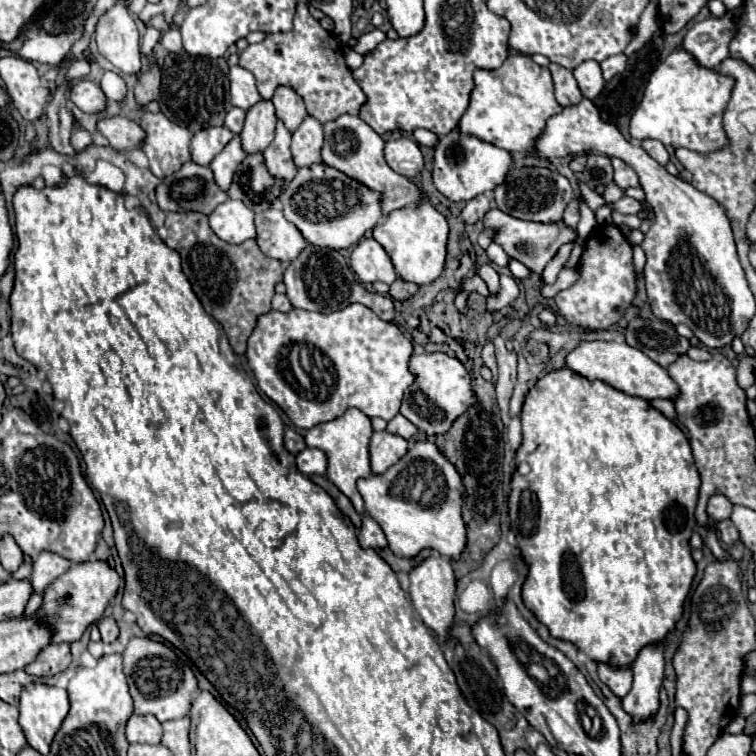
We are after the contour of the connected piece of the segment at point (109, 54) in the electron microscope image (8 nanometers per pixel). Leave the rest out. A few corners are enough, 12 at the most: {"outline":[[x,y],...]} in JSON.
{"outline":[[117,3],[95,27],[97,51],[125,75],[141,71],[139,29]]}

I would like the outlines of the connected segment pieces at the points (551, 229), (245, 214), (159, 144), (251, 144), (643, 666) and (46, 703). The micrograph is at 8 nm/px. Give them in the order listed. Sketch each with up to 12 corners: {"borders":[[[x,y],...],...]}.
{"borders":[[[491,209],[485,227],[535,273],[577,239],[563,221],[535,223]],[[227,199],[209,215],[225,243],[255,239],[253,211]],[[143,113],[143,151],[159,179],[191,159],[191,133]],[[261,101],[239,133],[245,153],[263,153],[275,137],[275,109]],[[645,645],[623,707],[635,719],[659,707],[663,647]],[[23,687],[19,725],[27,743],[49,753],[69,713],[67,691]]]}

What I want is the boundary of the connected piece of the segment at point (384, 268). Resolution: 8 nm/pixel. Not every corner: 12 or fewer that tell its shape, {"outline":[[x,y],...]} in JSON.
{"outline":[[373,237],[361,239],[351,267],[363,283],[397,279],[389,255]]}

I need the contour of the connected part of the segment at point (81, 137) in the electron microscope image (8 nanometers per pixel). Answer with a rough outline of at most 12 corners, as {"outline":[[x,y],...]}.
{"outline":[[73,131],[71,145],[75,151],[93,141],[87,131]]}

